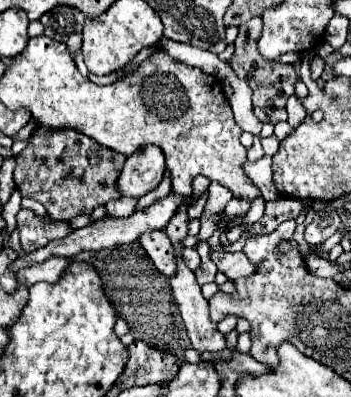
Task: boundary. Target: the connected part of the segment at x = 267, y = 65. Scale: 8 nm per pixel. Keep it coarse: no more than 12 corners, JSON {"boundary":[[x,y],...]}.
{"boundary":[[262,19],[238,27],[232,69],[262,123],[286,121],[298,77],[258,53]]}

